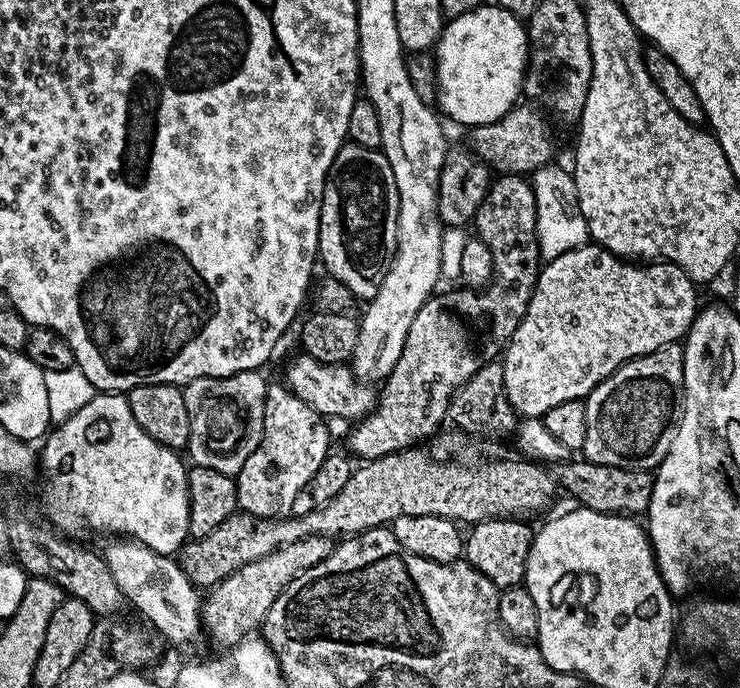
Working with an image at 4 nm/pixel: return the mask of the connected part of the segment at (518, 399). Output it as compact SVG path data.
M589 242L583 248L575 248L558 258L547 261L540 269L540 276L536 279L536 286L532 289L532 297L528 303L526 314L514 330L511 340L508 341L502 352L502 363L504 365L504 389L508 395L510 406L524 418L542 418L546 410L558 406L561 402L571 400L584 400L593 392L604 379L612 372L618 371L628 360L633 360L639 356L650 354L667 344L674 344L683 341L688 334L688 328L692 325L692 319L698 313L696 306L697 285L678 267L671 262L644 262L637 266L627 259L615 256L612 252L607 252L595 242Z

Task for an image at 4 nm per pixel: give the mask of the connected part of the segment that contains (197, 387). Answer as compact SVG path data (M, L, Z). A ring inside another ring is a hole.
M257 370L229 376L207 376L183 385L190 422L186 452L192 455L193 465L218 470L230 477L235 477L242 470L246 458L254 454L264 433L269 385L269 381L264 380L264 374Z

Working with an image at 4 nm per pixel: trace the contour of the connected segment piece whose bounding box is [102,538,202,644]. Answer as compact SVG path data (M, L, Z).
M112 538L105 548L102 548L104 561L108 563L110 574L118 586L121 597L128 600L153 624L151 627L157 633L161 632L172 644L192 644L202 636L202 596L196 585L188 581L188 576L180 568L179 563L172 556L163 556L154 550L137 544L131 538Z

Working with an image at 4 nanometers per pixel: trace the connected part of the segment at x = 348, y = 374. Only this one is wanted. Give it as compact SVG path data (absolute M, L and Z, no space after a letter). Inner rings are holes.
M300 354L289 366L286 387L322 418L333 416L336 420L352 420L351 422L363 420L375 408L378 399L377 389L371 383L356 377L347 363L315 360L307 354Z

